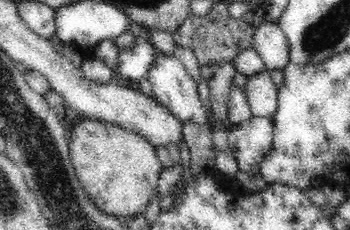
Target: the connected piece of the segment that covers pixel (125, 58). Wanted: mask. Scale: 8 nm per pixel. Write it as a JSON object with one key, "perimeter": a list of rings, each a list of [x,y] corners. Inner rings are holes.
{"perimeter":[[[136,37],[132,47],[119,53],[114,71],[115,77],[122,81],[129,80],[129,83],[130,81],[139,82],[147,77],[148,70],[157,53],[158,50],[148,42],[147,37]]]}

